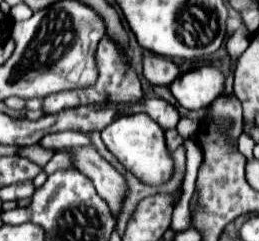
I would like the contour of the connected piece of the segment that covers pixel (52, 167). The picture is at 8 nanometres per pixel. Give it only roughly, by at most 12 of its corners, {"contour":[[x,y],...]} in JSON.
{"contour":[[67,151],[53,155],[43,169],[51,175],[57,169],[71,167]]}

